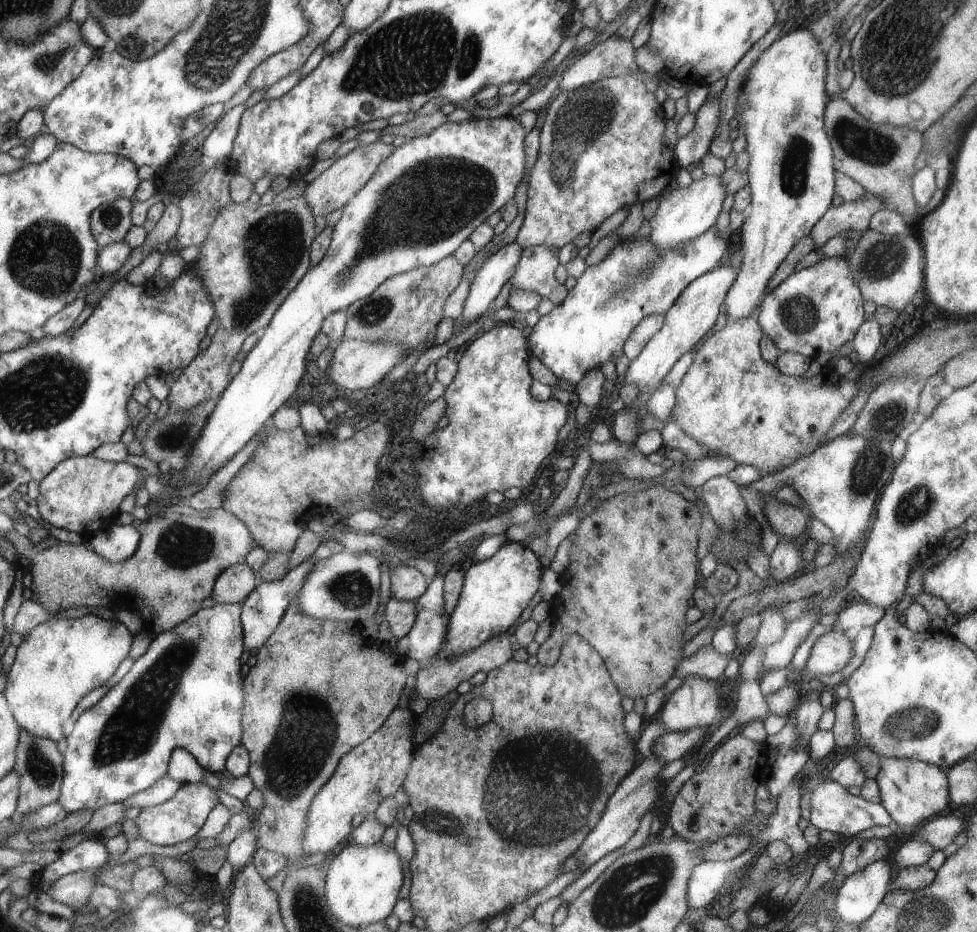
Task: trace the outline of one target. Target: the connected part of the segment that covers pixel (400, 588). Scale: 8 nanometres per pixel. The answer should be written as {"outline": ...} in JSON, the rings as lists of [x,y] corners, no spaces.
{"outline":[[[404,563],[391,572],[391,594],[397,599],[418,600],[428,588],[429,580],[420,570]]]}

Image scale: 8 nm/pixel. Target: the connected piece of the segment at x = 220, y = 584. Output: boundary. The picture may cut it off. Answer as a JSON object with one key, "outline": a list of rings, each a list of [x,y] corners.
{"outline":[[[244,562],[228,567],[219,574],[212,598],[217,603],[241,605],[254,588],[256,588],[254,570]]]}

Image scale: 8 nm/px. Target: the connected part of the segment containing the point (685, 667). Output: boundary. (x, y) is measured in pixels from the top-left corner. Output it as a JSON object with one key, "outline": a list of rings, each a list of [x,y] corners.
{"outline":[[[711,644],[701,646],[690,657],[680,663],[677,670],[678,680],[687,679],[688,677],[704,677],[717,681],[724,668],[728,666],[728,661],[732,655],[720,654]]]}

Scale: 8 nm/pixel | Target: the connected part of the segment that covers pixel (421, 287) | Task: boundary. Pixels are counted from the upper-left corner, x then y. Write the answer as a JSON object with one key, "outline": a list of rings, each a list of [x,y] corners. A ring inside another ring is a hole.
{"outline":[[[452,254],[435,265],[418,267],[388,278],[370,296],[345,309],[348,320],[342,339],[395,341],[407,347],[408,355],[414,350],[421,350],[423,354],[435,346],[436,326],[442,320],[444,302],[458,288],[464,270],[465,266]],[[430,340],[432,344],[427,344]]]}

